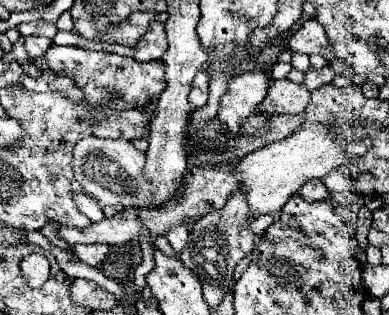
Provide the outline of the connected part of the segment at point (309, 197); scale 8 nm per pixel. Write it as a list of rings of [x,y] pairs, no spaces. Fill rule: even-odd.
[[[314,179],[314,181],[308,181],[300,189],[300,195],[306,197],[306,201],[320,201],[320,199],[326,199],[330,195],[330,191],[326,189],[326,185],[320,179]]]

